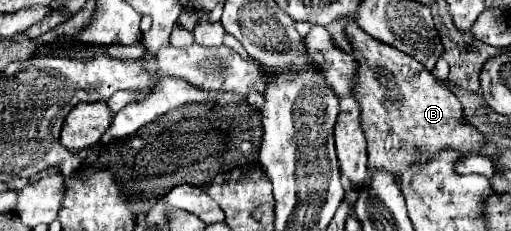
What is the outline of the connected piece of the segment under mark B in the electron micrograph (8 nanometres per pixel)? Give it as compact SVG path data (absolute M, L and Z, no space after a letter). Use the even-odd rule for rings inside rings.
M354 22L348 24L346 32L354 44L352 54L360 62L358 84L354 88L354 96L358 98L360 108L362 108L362 126L364 126L366 142L368 142L368 178L364 180L364 186L372 184L372 174L376 170L384 170L384 172L392 174L394 180L400 184L400 174L406 168L424 166L428 156L432 156L436 152L456 150L462 154L462 158L466 158L470 154L478 154L484 148L486 138L464 118L464 108L446 82L438 80L432 72L428 72L412 56L408 56L384 42L374 40L364 30L360 30Z

